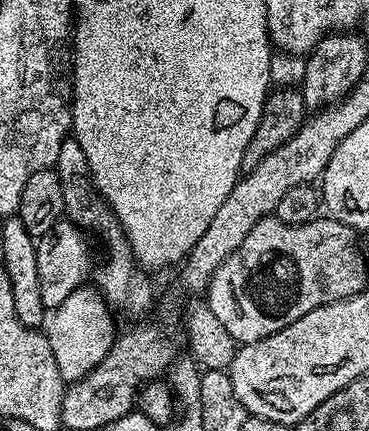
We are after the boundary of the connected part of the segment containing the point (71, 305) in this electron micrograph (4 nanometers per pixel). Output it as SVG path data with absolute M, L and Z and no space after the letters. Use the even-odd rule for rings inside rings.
M93 286L77 288L66 301L48 313L44 334L51 342L51 350L55 350L59 374L66 382L82 380L91 369L99 366L99 362L103 362L115 339L112 314L104 295Z

